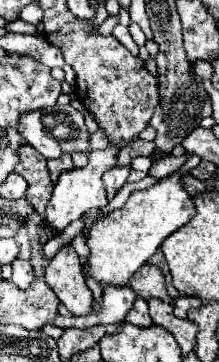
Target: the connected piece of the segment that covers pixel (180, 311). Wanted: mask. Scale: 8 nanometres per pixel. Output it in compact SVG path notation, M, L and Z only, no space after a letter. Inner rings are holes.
M181 295L175 299L175 315L177 317L187 317L187 309L189 307L199 307L203 301L199 297L187 297L187 295Z

